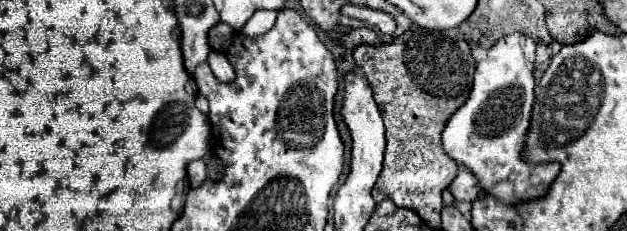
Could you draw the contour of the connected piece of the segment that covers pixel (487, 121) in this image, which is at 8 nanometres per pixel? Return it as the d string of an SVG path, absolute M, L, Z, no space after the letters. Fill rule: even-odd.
M520 32L500 38L488 50L488 56L476 64L472 92L466 104L450 116L442 132L446 154L474 172L484 192L498 196L506 204L542 198L560 172L560 164L528 164L520 158L534 102L534 50L534 40Z

